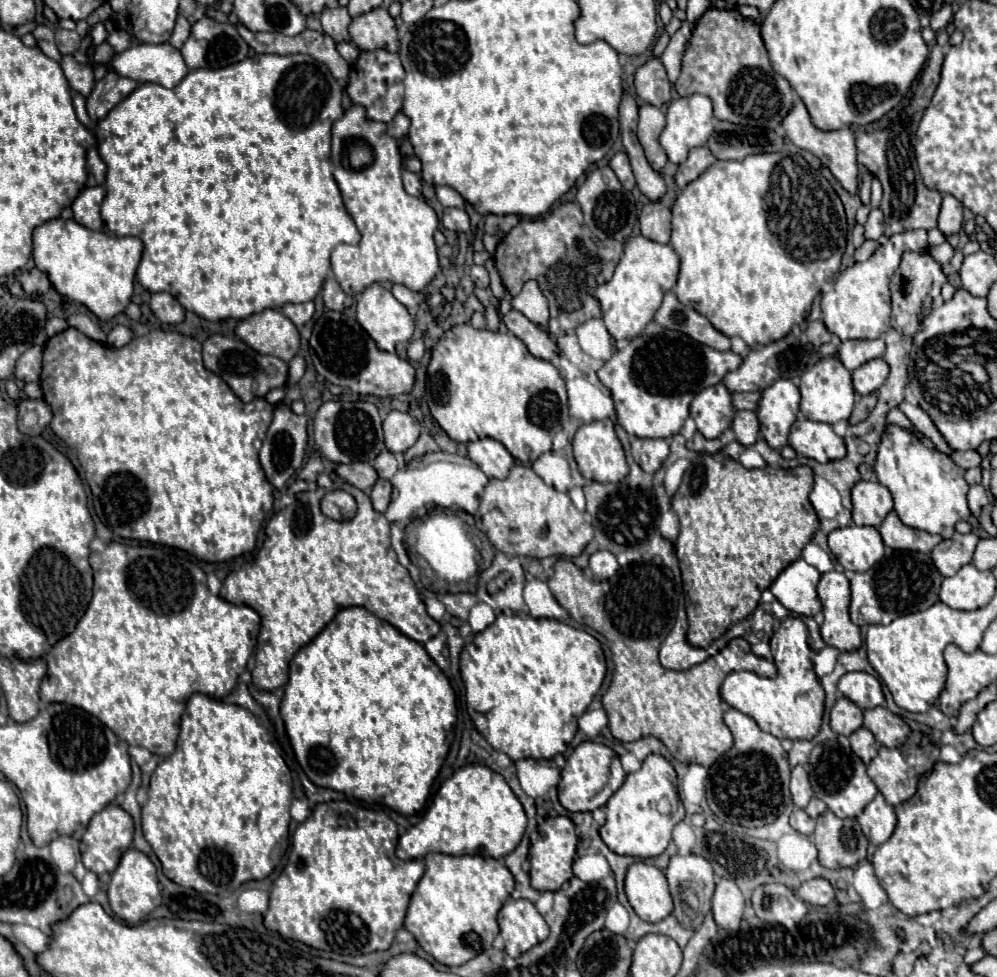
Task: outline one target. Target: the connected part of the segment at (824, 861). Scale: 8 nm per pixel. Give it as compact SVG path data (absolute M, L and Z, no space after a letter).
M824 812L816 820L814 844L818 848L818 860L826 868L856 866L866 858L868 840L860 832L860 824L854 818L838 818L834 812Z

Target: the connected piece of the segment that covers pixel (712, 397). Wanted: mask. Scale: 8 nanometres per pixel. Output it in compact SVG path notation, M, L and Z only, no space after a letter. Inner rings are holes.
M724 384L702 390L690 404L690 416L704 438L718 438L730 426L734 412L730 392L724 388Z

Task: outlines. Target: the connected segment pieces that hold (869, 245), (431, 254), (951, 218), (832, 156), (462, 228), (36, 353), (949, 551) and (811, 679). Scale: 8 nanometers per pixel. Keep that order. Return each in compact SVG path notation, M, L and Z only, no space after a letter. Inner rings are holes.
M866 240L860 248L856 248L856 252L854 252L854 260L856 260L856 262L864 262L864 260L868 260L868 258L874 254L876 248L878 248L878 242Z
M352 104L352 108L346 110L344 116L336 120L332 126L332 162L336 166L334 178L342 192L344 206L362 234L358 246L336 246L332 250L332 272L340 288L352 296L362 292L374 282L392 282L392 284L402 284L414 292L422 292L440 268L434 242L434 232L438 230L438 218L436 212L426 202L406 194L402 186L402 160L398 144L394 138L386 134L386 124L366 120L364 108Z
M946 194L942 200L940 216L938 216L938 230L944 236L952 236L952 234L958 234L962 230L962 224L964 224L962 204L954 196Z
M798 102L792 112L784 118L784 130L788 134L788 138L802 150L812 152L814 156L820 158L820 162L834 174L834 178L842 184L842 188L850 194L858 192L858 162L856 162L856 146L854 146L854 136L850 128L842 128L842 130L832 130L832 132L822 132L818 130L810 116L808 110L802 102Z
M444 208L442 224L448 230L454 230L454 232L466 232L466 230L470 230L470 218L460 208Z
M34 344L18 358L14 376L22 382L36 382L40 378L40 370L42 370L42 346Z
M956 532L952 538L942 540L930 554L938 572L942 576L954 576L964 564L970 564L976 542L978 542L978 536L972 532L968 534Z
M788 616L774 632L770 648L778 666L776 678L760 678L754 672L732 672L722 682L722 700L754 718L764 732L770 732L780 740L812 740L818 734L824 716L824 690L812 668L806 624L798 616Z

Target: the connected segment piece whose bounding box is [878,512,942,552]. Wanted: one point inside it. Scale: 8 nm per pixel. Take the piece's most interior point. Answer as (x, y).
(895, 534)

